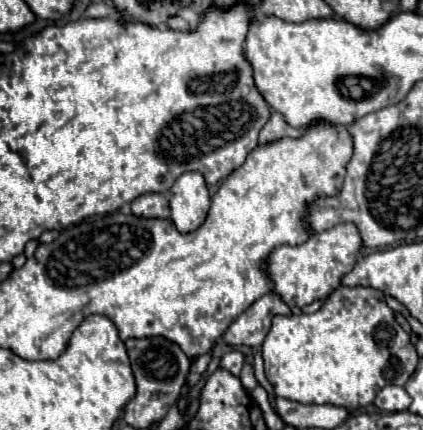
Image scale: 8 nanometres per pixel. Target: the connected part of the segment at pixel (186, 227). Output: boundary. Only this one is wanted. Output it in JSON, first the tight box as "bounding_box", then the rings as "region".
{"bounding_box":[167,172,209,234],"region":[[[199,172],[181,174],[167,192],[171,206],[171,220],[181,234],[197,230],[209,212],[209,190]]]}

